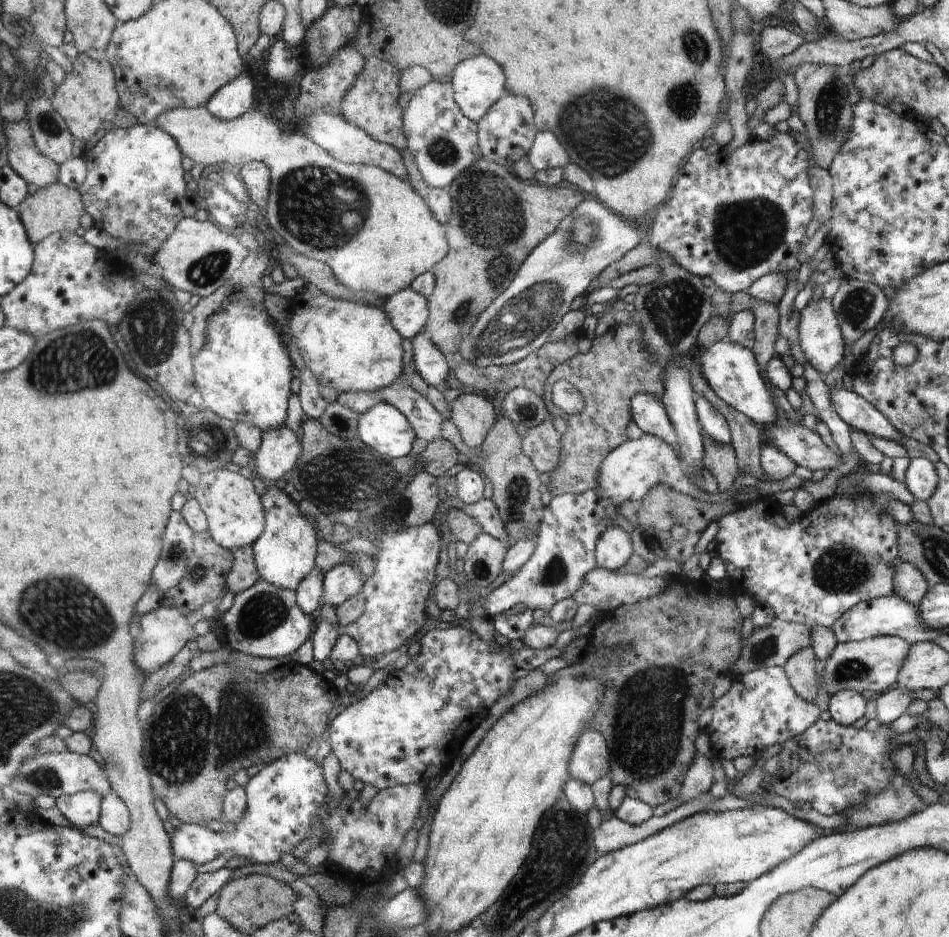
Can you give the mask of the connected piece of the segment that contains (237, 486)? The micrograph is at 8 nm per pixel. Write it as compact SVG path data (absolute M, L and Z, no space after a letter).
M222 469L203 474L199 485L194 489L194 498L200 501L202 508L208 515L212 536L218 544L222 544L228 549L235 551L250 546L252 542L256 542L262 536L262 530L266 528L266 512L262 512L263 504L260 504L260 498L256 496L252 482L248 478L244 478L239 472Z

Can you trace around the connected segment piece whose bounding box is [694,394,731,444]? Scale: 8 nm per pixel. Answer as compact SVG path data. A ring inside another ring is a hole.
M695 394L695 409L703 434L718 444L731 444L731 432L726 418L708 402L708 398Z

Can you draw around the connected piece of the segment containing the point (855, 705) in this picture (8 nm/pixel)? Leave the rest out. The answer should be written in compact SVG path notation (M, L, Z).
M854 689L838 691L830 697L828 710L834 722L842 726L850 726L866 710L866 700Z

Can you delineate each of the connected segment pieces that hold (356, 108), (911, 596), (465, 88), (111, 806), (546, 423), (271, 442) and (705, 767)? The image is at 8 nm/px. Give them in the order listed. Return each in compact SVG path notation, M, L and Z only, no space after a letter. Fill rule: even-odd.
M366 56L362 72L338 104L338 112L348 122L355 123L378 142L389 144L398 150L407 148L407 136L404 130L405 108L400 106L400 102L404 102L404 92L400 90L399 84L402 74L404 70L392 66L392 63L374 56Z
M904 561L900 566L896 566L894 582L895 595L917 607L930 590L927 579L924 578L922 572L916 566Z
M478 55L456 65L456 78L451 78L456 104L475 123L506 94L506 78L502 68L488 56Z
M114 790L104 797L100 823L106 831L119 837L126 836L134 826L132 812L128 804Z
M546 418L542 423L529 429L522 438L523 453L532 458L538 470L552 471L557 467L562 435L554 429L553 418Z
M278 426L263 431L260 448L253 454L255 475L268 484L275 484L280 478L290 474L302 454L303 448L300 448L300 442L290 428Z
M706 756L696 758L688 768L678 800L682 803L690 802L694 798L700 798L702 794L709 792L714 784L713 759Z

